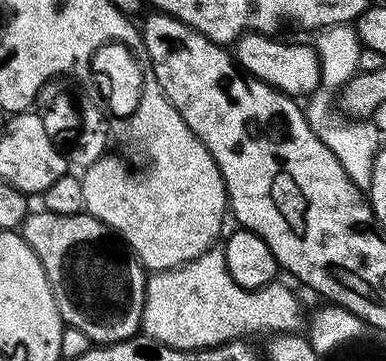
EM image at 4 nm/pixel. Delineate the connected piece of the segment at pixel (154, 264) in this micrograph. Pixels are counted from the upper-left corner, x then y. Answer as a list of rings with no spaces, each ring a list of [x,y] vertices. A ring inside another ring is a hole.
[[[153,81],[149,96],[142,96],[142,102],[140,114],[131,115],[125,122],[128,136],[143,145],[135,164],[136,174],[131,174],[130,168],[116,158],[113,152],[106,152],[99,156],[97,168],[91,166],[84,169],[81,177],[85,188],[86,213],[104,222],[108,230],[118,235],[127,249],[138,258],[144,270],[158,272],[183,266],[212,249],[216,245],[215,237],[224,233],[223,217],[228,217],[229,203],[227,186],[223,183],[223,177],[209,148],[205,148],[205,144],[191,131],[189,124],[181,120],[177,108],[173,108],[164,94],[153,98]]]

